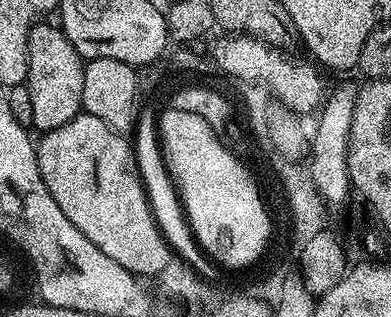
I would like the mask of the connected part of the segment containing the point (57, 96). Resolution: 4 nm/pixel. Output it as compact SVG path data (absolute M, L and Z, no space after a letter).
M39 20L32 25L27 37L27 69L26 87L29 100L33 100L33 120L31 126L46 132L53 128L61 128L61 124L69 124L83 110L83 85L85 76L83 68L85 60L73 48L58 25L50 26L47 20Z

